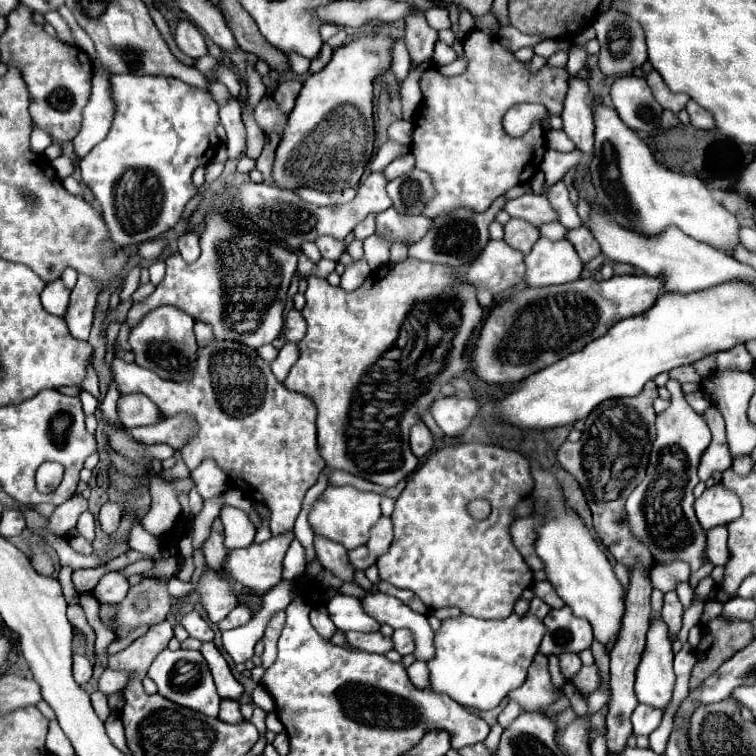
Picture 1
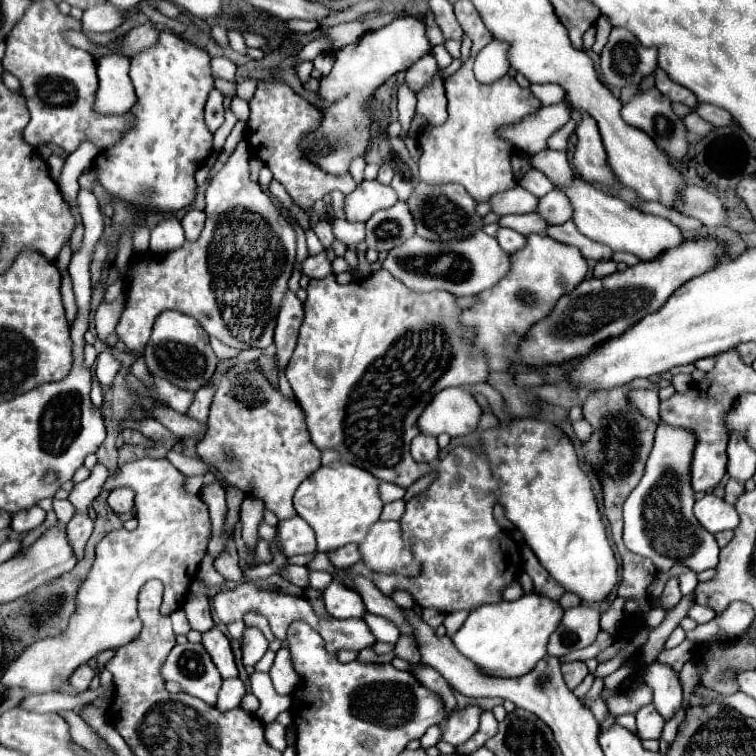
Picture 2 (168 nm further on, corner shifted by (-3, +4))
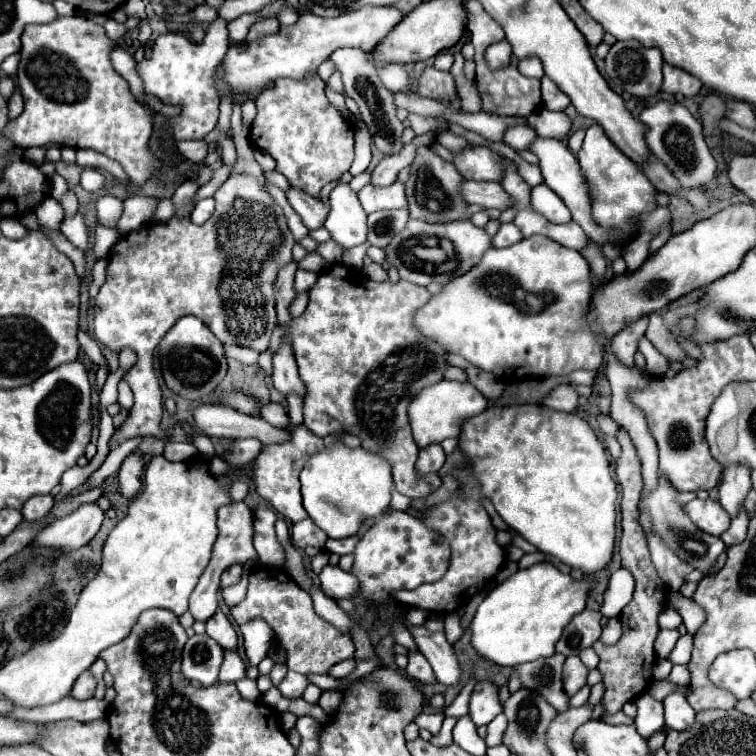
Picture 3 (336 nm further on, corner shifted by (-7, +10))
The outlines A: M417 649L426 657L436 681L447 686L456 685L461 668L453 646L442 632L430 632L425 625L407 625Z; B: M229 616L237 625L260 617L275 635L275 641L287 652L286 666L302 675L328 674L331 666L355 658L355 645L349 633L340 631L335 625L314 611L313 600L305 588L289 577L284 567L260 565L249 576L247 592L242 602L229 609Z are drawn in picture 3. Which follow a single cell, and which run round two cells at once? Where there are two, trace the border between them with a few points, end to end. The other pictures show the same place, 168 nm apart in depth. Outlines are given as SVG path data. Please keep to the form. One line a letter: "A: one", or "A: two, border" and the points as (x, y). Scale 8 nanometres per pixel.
A: one
B: one

